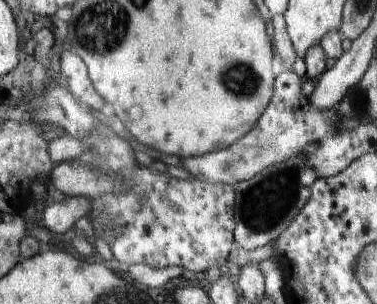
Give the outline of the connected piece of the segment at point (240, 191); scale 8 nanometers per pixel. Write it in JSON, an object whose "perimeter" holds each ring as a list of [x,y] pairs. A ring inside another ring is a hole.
{"perimeter":[[[306,151],[295,154],[283,163],[263,170],[259,175],[234,185],[234,243],[235,246],[245,251],[253,251],[257,247],[273,243],[287,226],[297,217],[301,208],[307,203],[310,196],[312,183],[317,179],[315,171],[306,163]]]}

